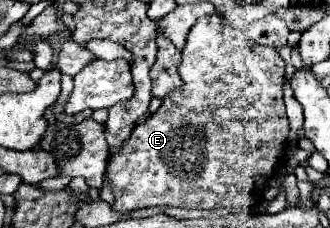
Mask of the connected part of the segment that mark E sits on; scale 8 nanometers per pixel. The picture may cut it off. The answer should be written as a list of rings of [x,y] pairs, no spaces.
[[[221,16],[199,18],[189,30],[179,66],[183,86],[171,92],[161,108],[145,122],[133,128],[131,138],[123,144],[107,166],[107,178],[113,184],[117,212],[173,206],[173,208],[255,208],[261,200],[265,182],[283,164],[283,152],[289,140],[289,120],[283,102],[285,60],[275,48],[245,48],[243,32],[231,28]]]

